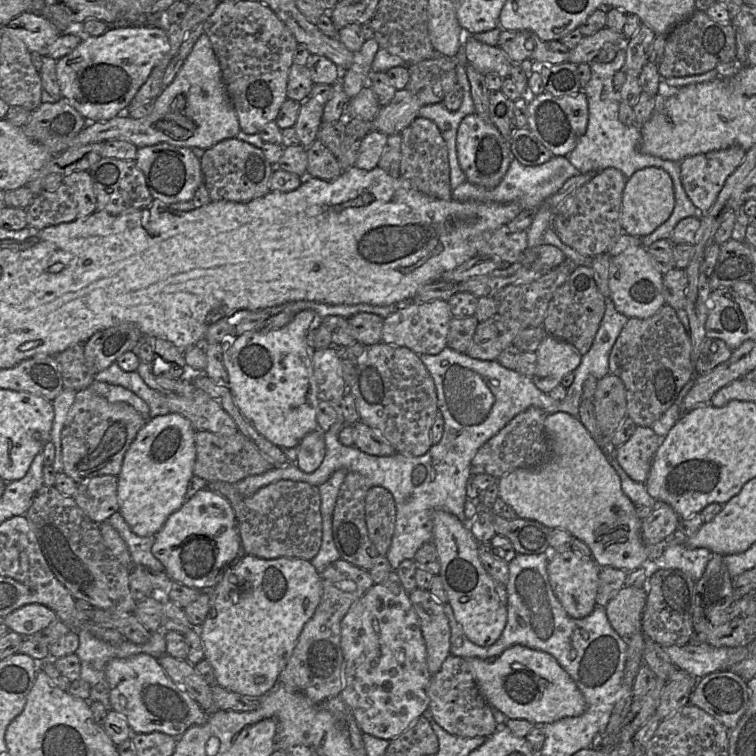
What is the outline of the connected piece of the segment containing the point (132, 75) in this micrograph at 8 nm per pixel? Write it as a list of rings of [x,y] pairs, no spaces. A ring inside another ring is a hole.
[[[160,27],[109,28],[100,36],[84,36],[69,54],[56,61],[61,97],[86,120],[104,122],[125,113],[139,88],[169,51],[167,31]]]

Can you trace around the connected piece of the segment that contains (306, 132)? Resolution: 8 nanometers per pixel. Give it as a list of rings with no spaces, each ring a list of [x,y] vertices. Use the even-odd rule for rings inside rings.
[[[311,96],[301,102],[294,127],[300,145],[304,148],[308,148],[317,139],[317,133],[322,123],[323,110],[324,105]]]

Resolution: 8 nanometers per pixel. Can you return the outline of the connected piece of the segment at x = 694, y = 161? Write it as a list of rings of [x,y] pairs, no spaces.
[[[738,145],[686,157],[680,162],[682,185],[700,214],[715,203],[727,178],[740,166],[746,150]]]

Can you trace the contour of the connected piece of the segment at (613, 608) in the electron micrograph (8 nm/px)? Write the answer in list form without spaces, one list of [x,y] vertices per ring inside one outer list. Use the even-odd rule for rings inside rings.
[[[646,585],[641,588],[622,587],[604,607],[611,626],[621,638],[630,638],[641,631],[646,599]]]

